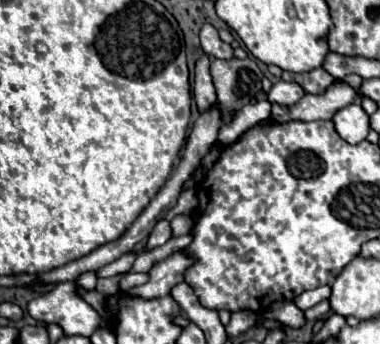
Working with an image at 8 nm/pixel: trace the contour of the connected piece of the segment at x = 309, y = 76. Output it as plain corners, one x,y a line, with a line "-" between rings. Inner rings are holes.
313,69
313,71
307,71
307,73
285,71
283,73
283,81
295,81
295,83
299,83
303,87
305,93
321,95
321,93
325,93
331,87
333,77
325,69

